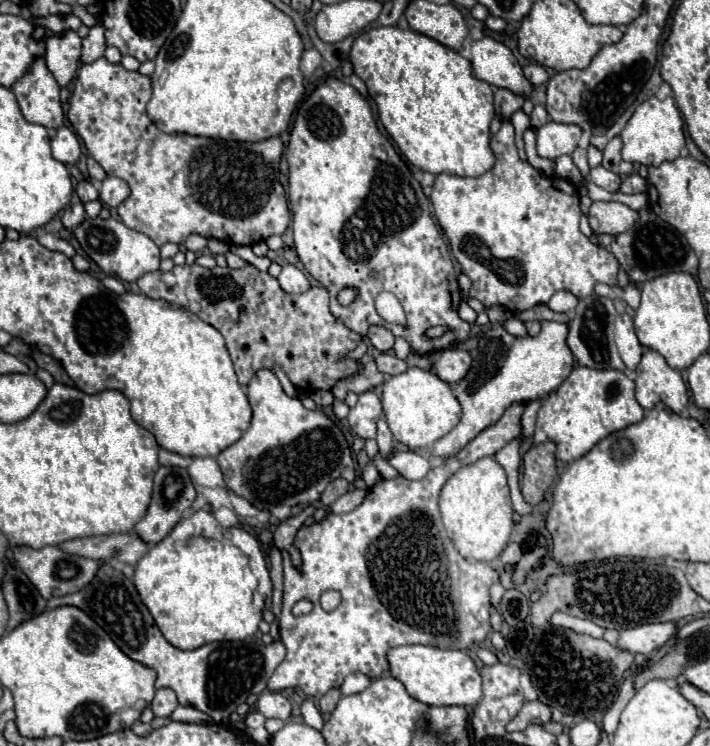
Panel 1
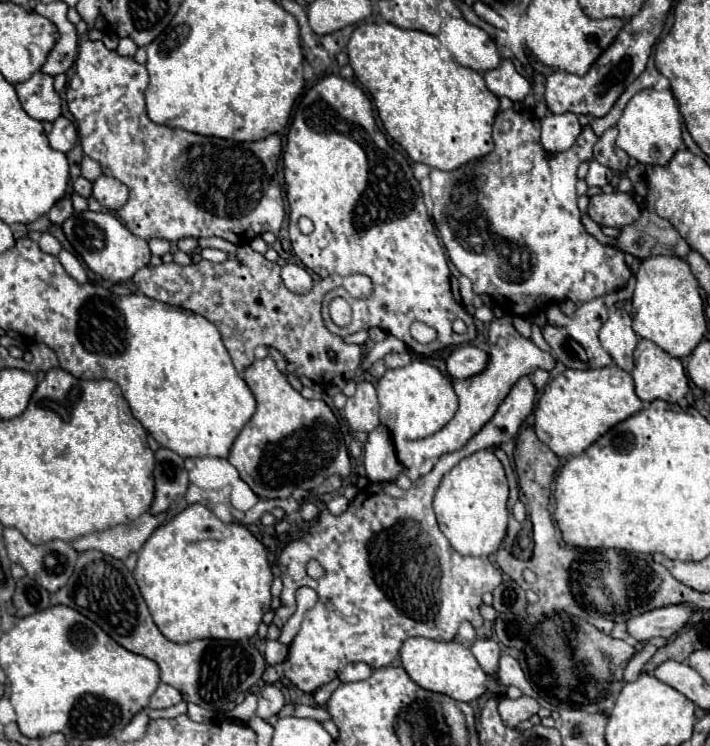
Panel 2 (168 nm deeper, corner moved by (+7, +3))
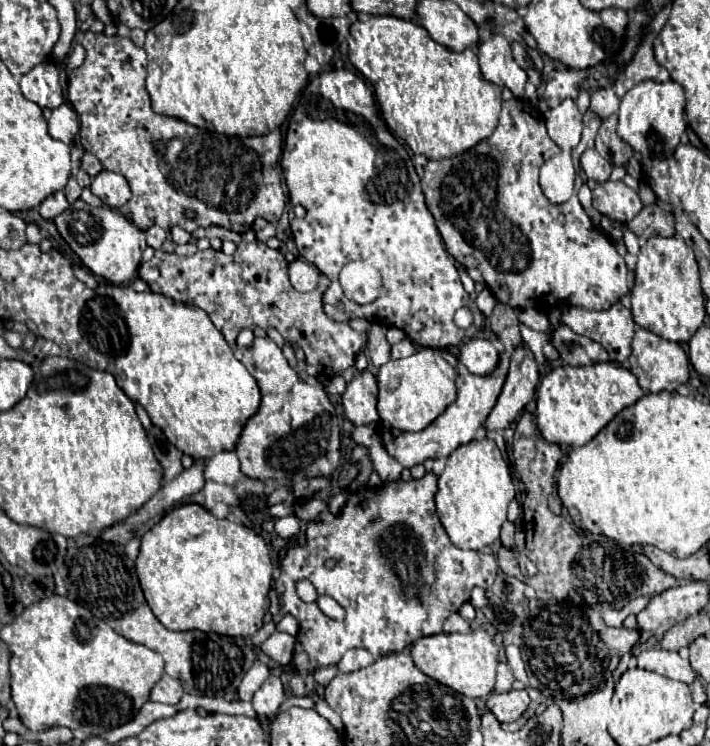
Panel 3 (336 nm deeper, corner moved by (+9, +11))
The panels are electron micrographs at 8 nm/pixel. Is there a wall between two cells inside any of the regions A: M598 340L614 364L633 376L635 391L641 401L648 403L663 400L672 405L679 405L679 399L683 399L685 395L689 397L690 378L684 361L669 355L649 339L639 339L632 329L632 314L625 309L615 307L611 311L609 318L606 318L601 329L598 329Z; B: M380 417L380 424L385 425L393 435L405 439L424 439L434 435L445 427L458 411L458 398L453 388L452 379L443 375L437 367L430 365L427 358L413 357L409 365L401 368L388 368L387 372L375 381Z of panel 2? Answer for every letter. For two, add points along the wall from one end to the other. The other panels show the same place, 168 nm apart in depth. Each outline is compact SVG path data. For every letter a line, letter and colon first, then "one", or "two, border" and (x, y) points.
A: two, border (639, 339), (633, 349), (633, 366), (630, 372)
B: one

